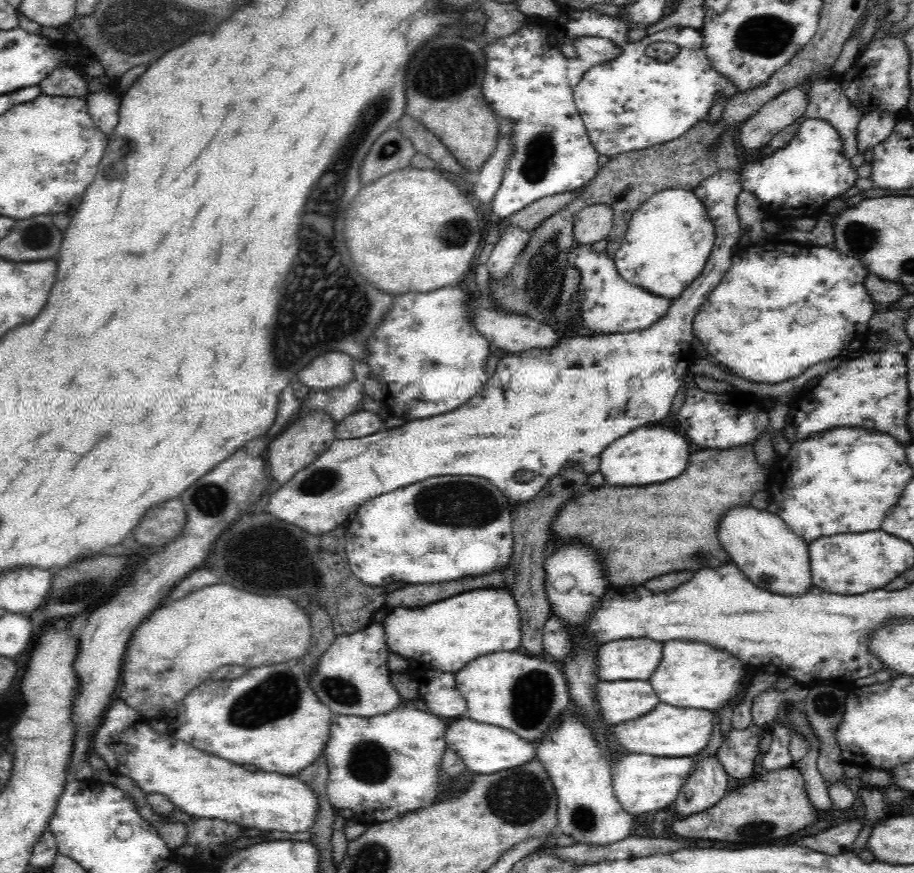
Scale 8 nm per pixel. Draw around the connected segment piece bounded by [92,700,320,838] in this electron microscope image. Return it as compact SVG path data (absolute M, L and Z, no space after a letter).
M124 700L108 706L104 724L98 726L92 740L112 774L132 778L144 794L162 794L192 818L222 818L246 828L292 832L298 838L318 820L318 798L298 778L266 774L262 770L248 772L238 764L200 752L174 736L156 734L148 724L138 722L138 714L124 706Z

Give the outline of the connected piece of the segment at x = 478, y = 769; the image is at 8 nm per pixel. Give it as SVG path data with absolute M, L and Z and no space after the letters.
M468 716L458 718L452 726L446 728L446 748L450 748L464 762L464 766L468 766L468 774L484 774L484 776L498 774L500 770L512 766L520 766L538 756L538 748L528 744L512 730L492 724L480 724L476 720L470 720Z

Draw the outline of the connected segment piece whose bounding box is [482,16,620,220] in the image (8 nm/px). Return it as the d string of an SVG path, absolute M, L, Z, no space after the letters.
M526 16L526 24L520 28L520 32L504 38L502 42L494 42L492 46L484 48L486 54L486 78L482 82L482 98L488 102L490 110L494 110L496 116L516 120L514 126L514 146L516 154L512 150L512 156L506 162L506 170L502 172L502 182L494 194L494 200L490 208L494 214L500 216L500 220L510 218L512 214L518 214L520 210L528 208L534 202L540 202L542 198L550 198L554 194L566 194L580 190L586 182L590 182L598 174L598 150L590 142L590 136L586 132L584 120L578 114L576 102L574 102L574 88L578 82L582 82L582 76L600 64L612 62L618 54L620 48L608 40L608 38L578 38L574 40L576 56L566 58L562 50L558 48L558 36L554 32L554 18L548 20L538 20L540 16Z

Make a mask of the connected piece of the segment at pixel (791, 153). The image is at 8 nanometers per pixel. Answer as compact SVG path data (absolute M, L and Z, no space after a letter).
M814 118L802 120L798 134L786 148L774 152L758 164L744 166L740 176L742 188L752 192L776 222L790 222L818 214L822 204L834 200L858 180L850 158L844 154L844 142L838 130L830 122Z

